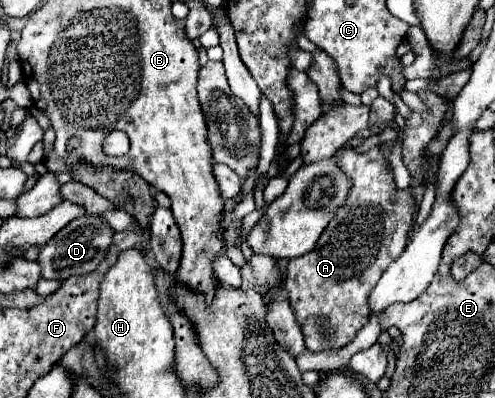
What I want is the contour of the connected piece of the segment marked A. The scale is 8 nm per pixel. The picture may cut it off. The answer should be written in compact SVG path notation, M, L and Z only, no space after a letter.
M345 147L337 153L337 165L353 181L347 199L337 209L337 215L329 221L325 231L321 233L315 249L289 261L287 279L283 281L283 289L287 291L289 303L305 333L305 345L313 353L345 347L349 341L353 341L357 331L367 323L371 315L369 293L379 281L389 261L395 259L405 249L409 229L413 225L413 215L417 211L413 189L411 187L399 189L395 185L391 165L379 147L371 147L367 153L357 153L353 147Z

